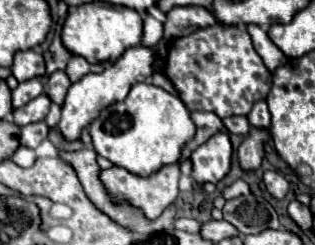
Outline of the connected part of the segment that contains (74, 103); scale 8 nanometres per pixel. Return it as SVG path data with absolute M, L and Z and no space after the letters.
M135 46L135 48L129 48L117 62L109 64L101 74L87 74L85 78L71 84L71 88L67 92L67 98L65 98L63 106L61 106L61 118L59 118L57 126L55 126L55 130L65 140L79 140L81 130L87 128L93 122L93 118L97 118L97 114L105 106L111 106L113 102L123 100L129 94L133 84L145 82L153 74L153 60L155 60L153 48Z

